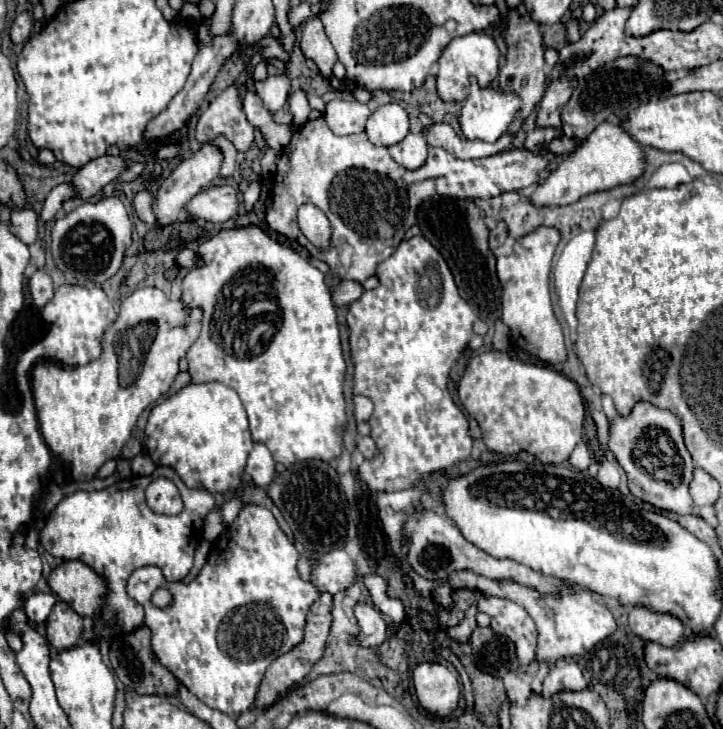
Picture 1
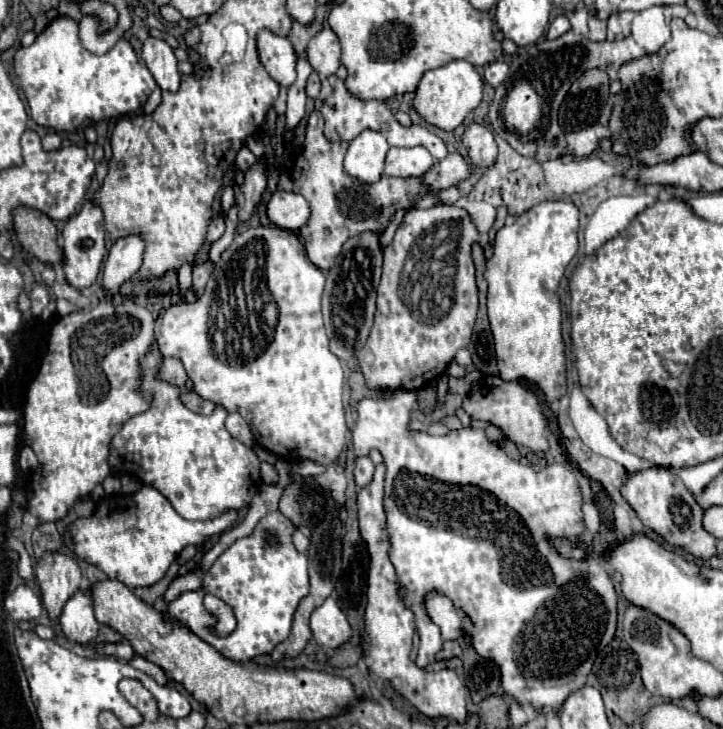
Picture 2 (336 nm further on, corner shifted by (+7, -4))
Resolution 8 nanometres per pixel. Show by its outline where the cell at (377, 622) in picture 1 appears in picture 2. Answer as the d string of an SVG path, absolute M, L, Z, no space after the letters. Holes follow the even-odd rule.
M327 597L325 603L311 613L309 625L315 643L331 649L343 645L351 635L351 625L347 623L347 617L337 607L337 601L333 597Z

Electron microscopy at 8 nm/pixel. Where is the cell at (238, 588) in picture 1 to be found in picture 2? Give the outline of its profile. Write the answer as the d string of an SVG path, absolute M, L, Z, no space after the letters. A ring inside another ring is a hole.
M267 513L255 533L237 539L205 573L201 589L185 591L167 605L167 615L185 623L197 637L215 647L221 655L233 661L249 661L257 655L271 653L273 647L289 637L293 613L299 601L309 593L307 555L299 553L291 543L293 525L281 513ZM267 533L275 535L275 543L267 543ZM211 593L233 607L237 617L237 629L229 637L217 637L211 633L215 619L205 611L203 597Z

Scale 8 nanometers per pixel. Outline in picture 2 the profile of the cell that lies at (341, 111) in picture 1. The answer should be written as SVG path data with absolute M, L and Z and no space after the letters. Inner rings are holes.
M329 75L327 79L323 79L323 85L321 85L321 93L319 97L315 99L315 109L323 115L325 119L325 137L329 141L353 141L361 131L365 129L373 129L373 131L379 131L385 135L387 143L391 147L415 147L415 145L421 145L425 149L429 149L429 153L435 157L435 159L443 159L447 155L447 147L445 143L433 135L431 131L427 131L427 127L423 125L411 125L411 127L403 127L395 115L391 113L391 109L383 103L383 101L375 101L375 99L369 99L369 101L361 101L359 97L351 95L349 89L345 87L345 81L339 79L337 75Z

